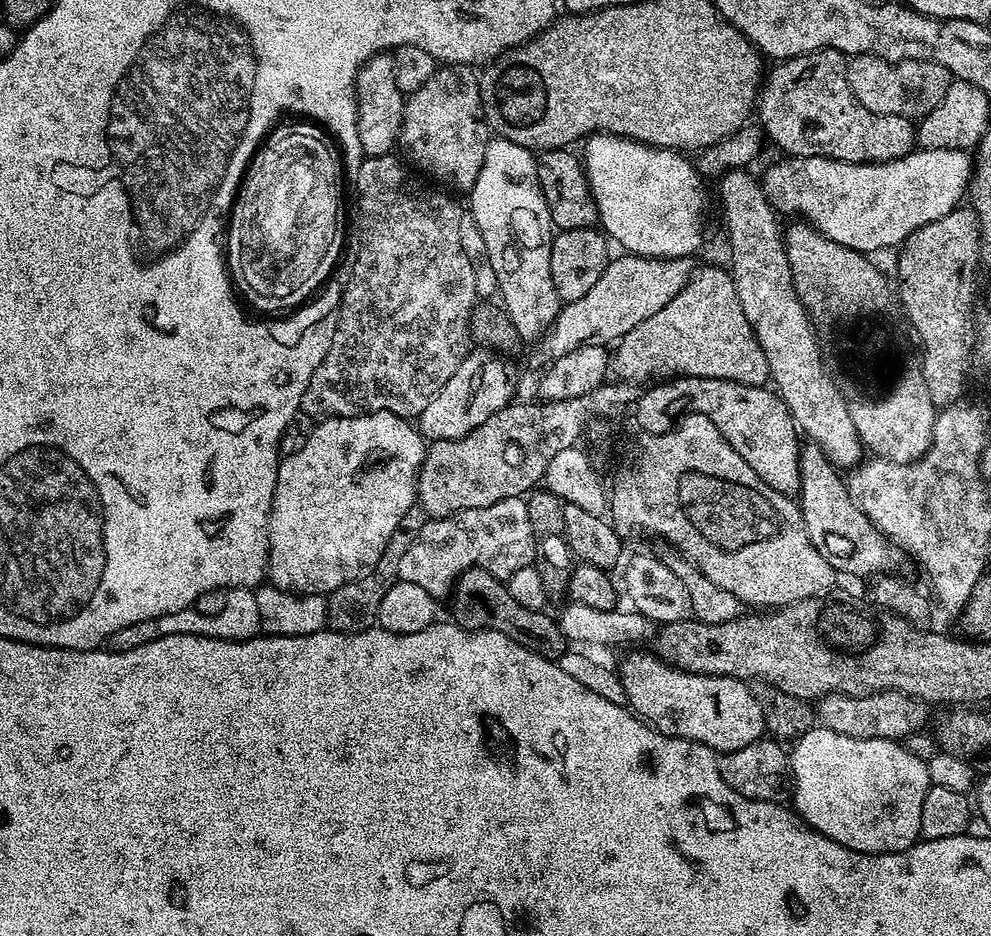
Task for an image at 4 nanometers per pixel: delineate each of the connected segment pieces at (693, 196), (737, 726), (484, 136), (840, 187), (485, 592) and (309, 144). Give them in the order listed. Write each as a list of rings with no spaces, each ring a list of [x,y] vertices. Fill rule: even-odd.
[[[597,132],[583,141],[584,152],[582,151],[582,163],[584,166],[584,177],[588,179],[588,185],[592,191],[592,197],[596,203],[596,215],[598,224],[601,229],[613,241],[617,240],[621,244],[625,253],[633,256],[649,256],[659,260],[683,260],[685,258],[695,257],[695,252],[699,250],[700,243],[704,240],[704,207],[707,206],[708,200],[704,197],[704,184],[701,173],[697,165],[692,164],[687,155],[670,148],[654,148],[650,144],[642,144],[638,140],[628,140],[625,136],[612,136],[609,132]]]
[[[651,651],[648,652],[630,653],[618,667],[618,675],[622,686],[626,688],[627,707],[649,728],[655,728],[664,736],[677,736],[705,744],[717,754],[742,750],[742,746],[750,746],[750,742],[765,735],[762,706],[758,706],[758,698],[754,698],[751,687],[745,681],[729,676],[703,676],[683,672],[681,668],[675,668],[673,664],[661,660]]]
[[[452,68],[437,69],[436,73],[432,75],[431,78],[428,79],[427,82],[418,89],[418,91],[411,93],[405,99],[404,122],[401,128],[400,142],[404,150],[407,148],[412,148],[412,152],[416,154],[418,162],[420,162],[424,168],[432,170],[434,174],[438,174],[438,176],[442,176],[442,178],[454,178],[454,182],[458,182],[458,184],[460,184],[460,189],[464,192],[468,192],[471,191],[474,182],[477,181],[478,174],[481,172],[482,162],[485,161],[485,152],[488,149],[490,130],[481,110],[479,77],[473,74],[473,76],[469,78],[468,82],[462,82],[461,78],[455,72],[457,71]]]
[[[921,148],[900,156],[897,160],[884,160],[881,164],[851,164],[831,160],[829,156],[793,156],[780,158],[762,176],[762,187],[772,207],[784,212],[801,212],[803,219],[826,238],[856,252],[873,254],[879,248],[892,248],[904,243],[916,228],[926,226],[954,209],[961,207],[970,188],[974,160],[962,148]]]
[[[467,568],[457,578],[450,593],[451,600],[451,619],[460,628],[471,632],[506,634],[506,638],[549,658],[559,658],[566,650],[566,639],[559,623],[553,617],[551,620],[547,611],[530,610],[530,606],[521,606],[510,594],[507,583],[484,568]]]
[[[312,122],[300,123],[304,124],[288,124],[285,128],[276,126],[269,131],[266,139],[256,149],[256,155],[248,161],[248,166],[244,169],[244,178],[240,181],[239,188],[236,189],[236,198],[232,202],[230,215],[226,220],[226,263],[235,291],[239,293],[243,303],[249,309],[252,307],[257,308],[260,312],[272,312],[270,314],[280,314],[284,312],[282,311],[283,308],[286,308],[285,310],[292,310],[297,306],[303,305],[321,287],[323,280],[328,278],[334,270],[334,264],[340,259],[341,252],[346,243],[344,228],[340,225],[340,216],[342,220],[341,153],[334,143],[333,137],[323,127],[317,126]]]

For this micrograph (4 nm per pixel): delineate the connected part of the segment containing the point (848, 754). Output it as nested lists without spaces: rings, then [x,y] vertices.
[[[814,726],[806,734],[802,734],[790,748],[790,792],[792,788],[792,800],[794,811],[805,824],[814,830],[818,830],[834,842],[846,846],[850,850],[869,852],[870,854],[882,854],[883,852],[901,852],[917,843],[921,839],[920,827],[922,826],[922,802],[926,798],[930,781],[928,778],[928,766],[925,760],[916,757],[903,743],[895,740],[880,740],[878,738],[850,738],[846,734],[838,734],[834,730],[823,726]]]

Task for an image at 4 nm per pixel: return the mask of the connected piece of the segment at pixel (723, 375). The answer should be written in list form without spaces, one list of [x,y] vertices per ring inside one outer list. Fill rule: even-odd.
[[[697,267],[686,282],[686,286],[682,286],[682,290],[678,290],[678,294],[674,294],[674,298],[670,298],[670,302],[666,302],[662,310],[658,310],[658,314],[650,314],[646,322],[638,322],[634,330],[620,337],[615,348],[610,356],[610,368],[613,373],[617,372],[620,375],[617,377],[624,382],[633,382],[632,380],[652,382],[657,378],[701,376],[759,388],[767,385],[770,380],[766,354],[762,352],[762,346],[750,322],[746,322],[742,302],[738,302],[738,290],[734,290],[732,274],[727,267]]]

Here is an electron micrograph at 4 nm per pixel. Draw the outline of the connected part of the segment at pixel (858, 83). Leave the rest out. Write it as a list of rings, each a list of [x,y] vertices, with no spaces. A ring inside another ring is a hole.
[[[853,56],[847,65],[850,90],[854,98],[866,106],[866,110],[883,116],[901,116],[913,122],[930,114],[934,106],[946,98],[946,90],[954,79],[946,69],[934,62],[907,60],[888,64],[877,56]]]

